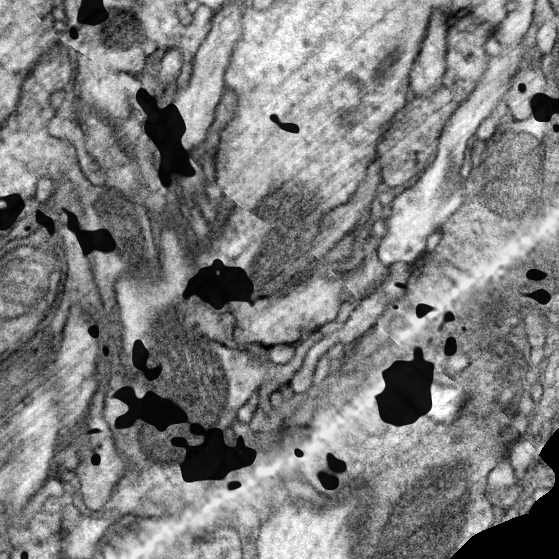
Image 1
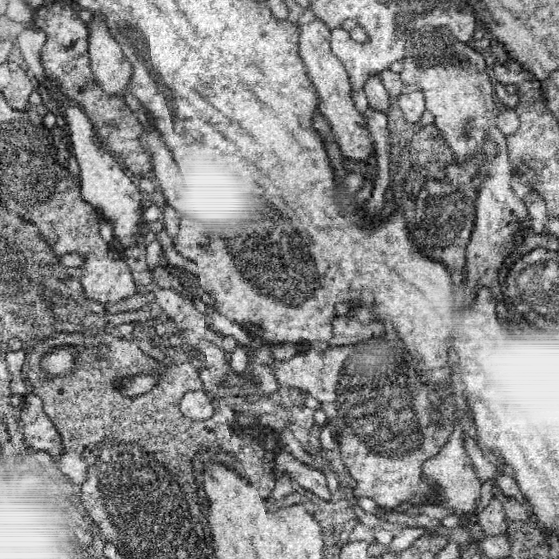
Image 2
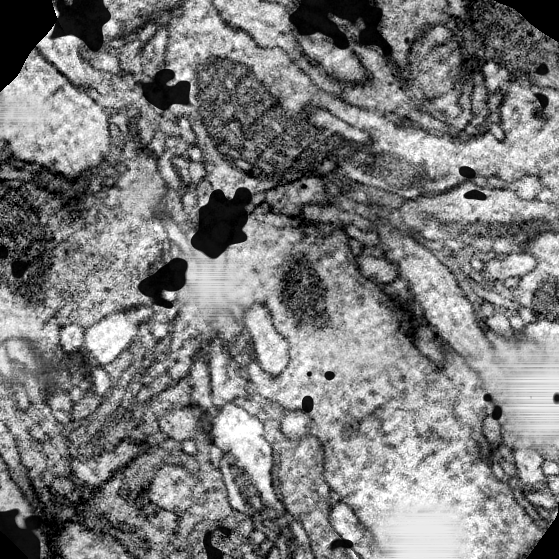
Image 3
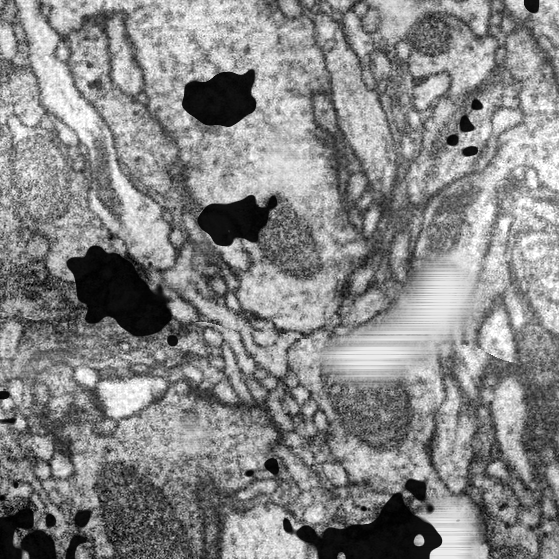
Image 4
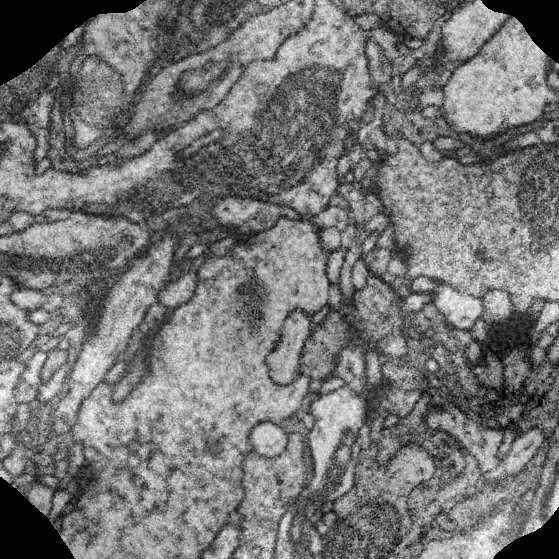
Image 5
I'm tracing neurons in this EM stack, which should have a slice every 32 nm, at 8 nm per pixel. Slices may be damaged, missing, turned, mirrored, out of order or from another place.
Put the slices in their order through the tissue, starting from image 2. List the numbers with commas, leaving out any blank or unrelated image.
2, 1, 4, 3, 5

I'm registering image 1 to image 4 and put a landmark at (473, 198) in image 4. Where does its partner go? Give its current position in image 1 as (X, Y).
(100, 211)

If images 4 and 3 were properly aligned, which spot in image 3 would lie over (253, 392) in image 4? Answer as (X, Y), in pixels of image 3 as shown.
(172, 209)

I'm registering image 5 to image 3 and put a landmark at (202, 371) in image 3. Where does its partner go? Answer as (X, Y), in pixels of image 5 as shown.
(371, 350)

